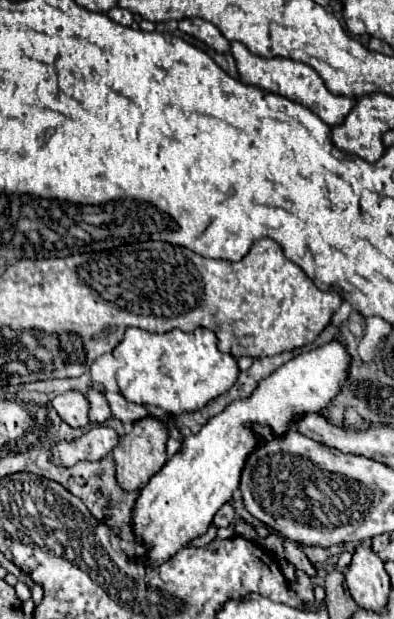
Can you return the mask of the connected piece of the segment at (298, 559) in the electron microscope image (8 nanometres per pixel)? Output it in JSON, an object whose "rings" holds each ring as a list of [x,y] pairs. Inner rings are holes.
{"rings":[[[284,540],[284,542],[282,542],[282,546],[284,546],[284,550],[278,550],[278,552],[276,552],[276,556],[286,558],[286,560],[288,560],[288,562],[292,562],[298,570],[306,572],[310,578],[314,578],[314,576],[316,576],[316,568],[310,564],[310,560],[306,558],[306,554],[302,552],[302,548],[300,548],[296,542]]]}

